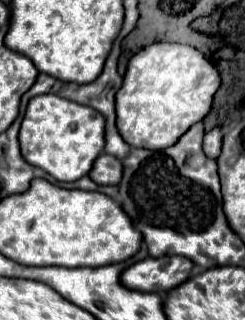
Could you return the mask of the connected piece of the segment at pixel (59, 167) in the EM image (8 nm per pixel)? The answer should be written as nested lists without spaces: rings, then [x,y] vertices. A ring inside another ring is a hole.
[[[37,95],[29,101],[19,131],[21,153],[27,163],[45,169],[57,181],[85,177],[105,147],[105,117],[93,107],[63,99],[59,95]]]

